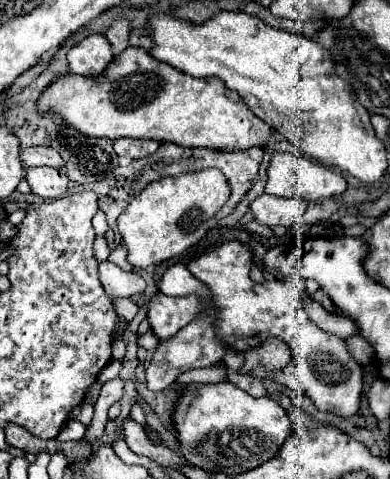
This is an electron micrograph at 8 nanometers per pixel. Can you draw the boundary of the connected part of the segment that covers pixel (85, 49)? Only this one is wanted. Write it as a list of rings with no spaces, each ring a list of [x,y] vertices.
[[[89,35],[67,53],[71,73],[83,77],[99,77],[113,61],[111,45],[103,35]]]

